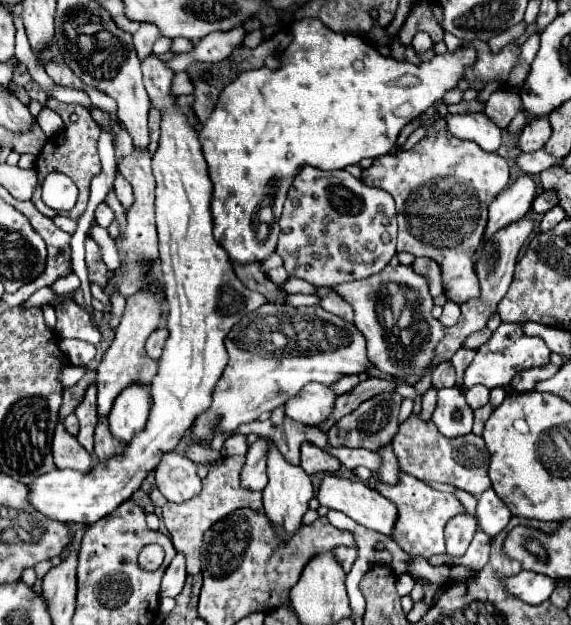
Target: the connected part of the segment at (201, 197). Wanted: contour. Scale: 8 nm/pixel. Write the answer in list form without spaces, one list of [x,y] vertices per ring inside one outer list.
[[[149,55],[141,69],[147,95],[163,113],[161,141],[153,155],[153,173],[157,179],[155,219],[159,233],[161,281],[169,307],[169,339],[165,341],[157,375],[151,381],[153,403],[147,425],[135,433],[123,453],[111,457],[107,463],[95,461],[89,473],[55,469],[35,479],[29,487],[31,505],[39,513],[63,523],[91,525],[131,499],[145,477],[157,469],[161,457],[171,453],[183,439],[185,431],[191,429],[193,421],[209,409],[213,389],[229,359],[223,341],[231,327],[241,321],[243,315],[269,303],[267,297],[249,291],[237,279],[227,251],[213,239],[213,217],[209,209],[211,181],[197,131],[189,125],[187,117],[177,111],[175,97],[169,93],[173,71],[155,55]]]

